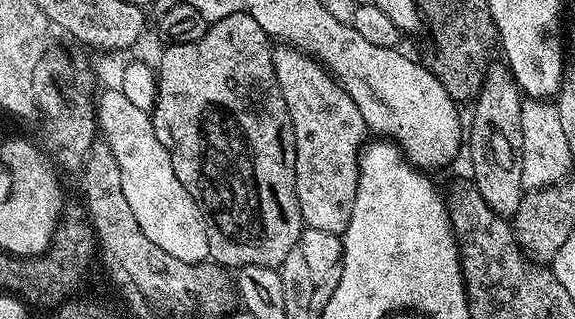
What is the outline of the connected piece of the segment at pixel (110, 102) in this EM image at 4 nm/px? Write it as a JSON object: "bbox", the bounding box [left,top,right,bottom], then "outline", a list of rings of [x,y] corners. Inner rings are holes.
{"bbox":[97,89,209,262],"outline":[[[112,89],[98,96],[97,127],[102,142],[113,149],[113,157],[117,157],[117,165],[121,165],[121,189],[125,189],[125,198],[133,208],[137,225],[141,225],[141,233],[145,233],[153,245],[177,257],[177,261],[204,262],[209,256],[209,241],[203,212],[187,185],[177,181],[173,161],[165,145],[157,141],[157,133],[153,133],[150,114],[132,105],[123,91]]]}

